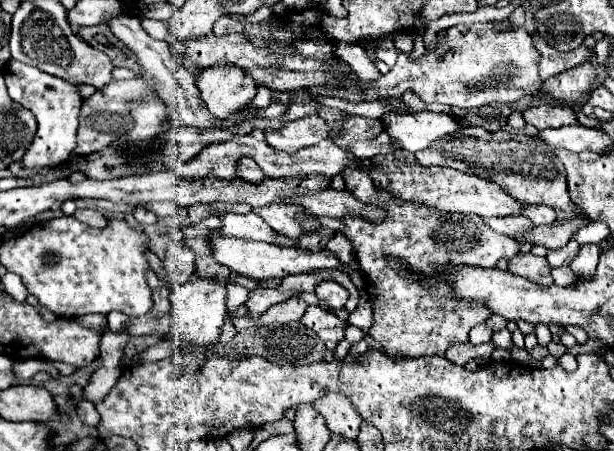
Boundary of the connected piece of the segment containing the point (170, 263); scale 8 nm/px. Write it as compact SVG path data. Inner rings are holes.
M177 240L169 246L163 264L171 276L171 282L179 286L185 284L195 274L195 256L193 250L185 246L185 240Z

